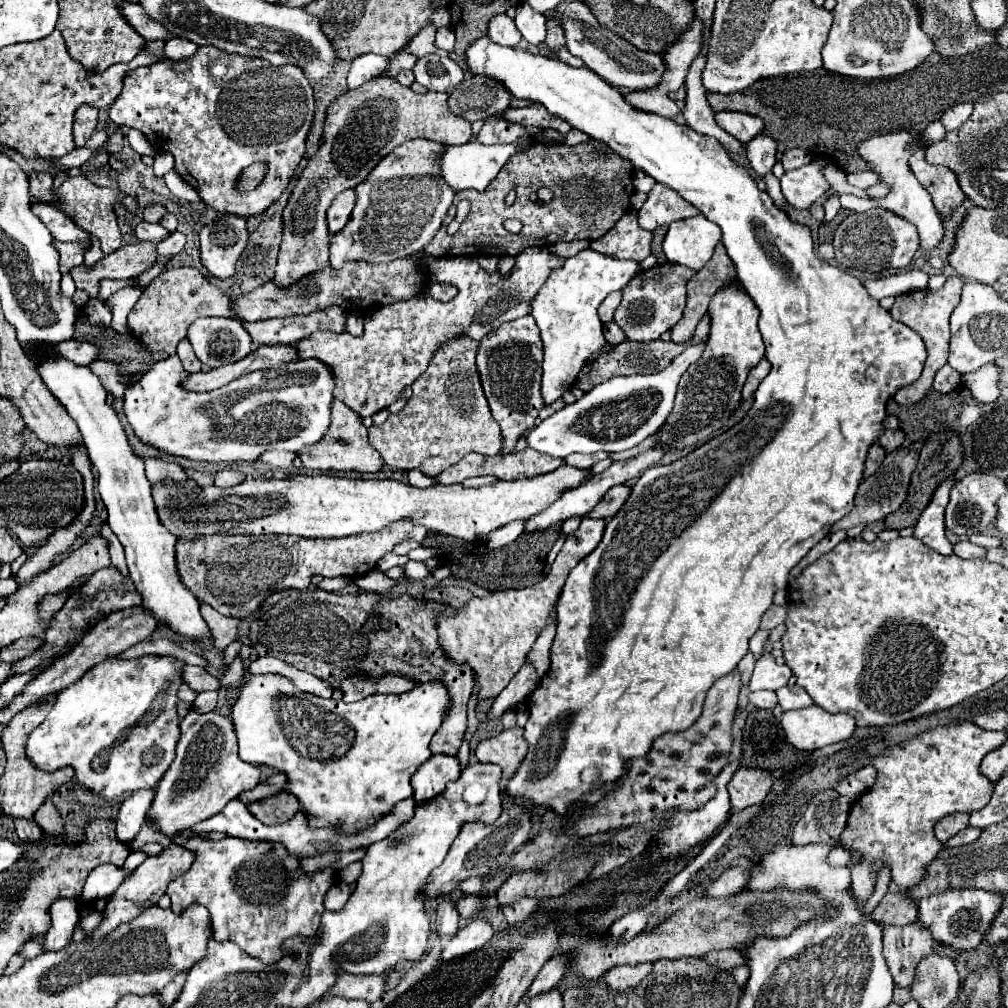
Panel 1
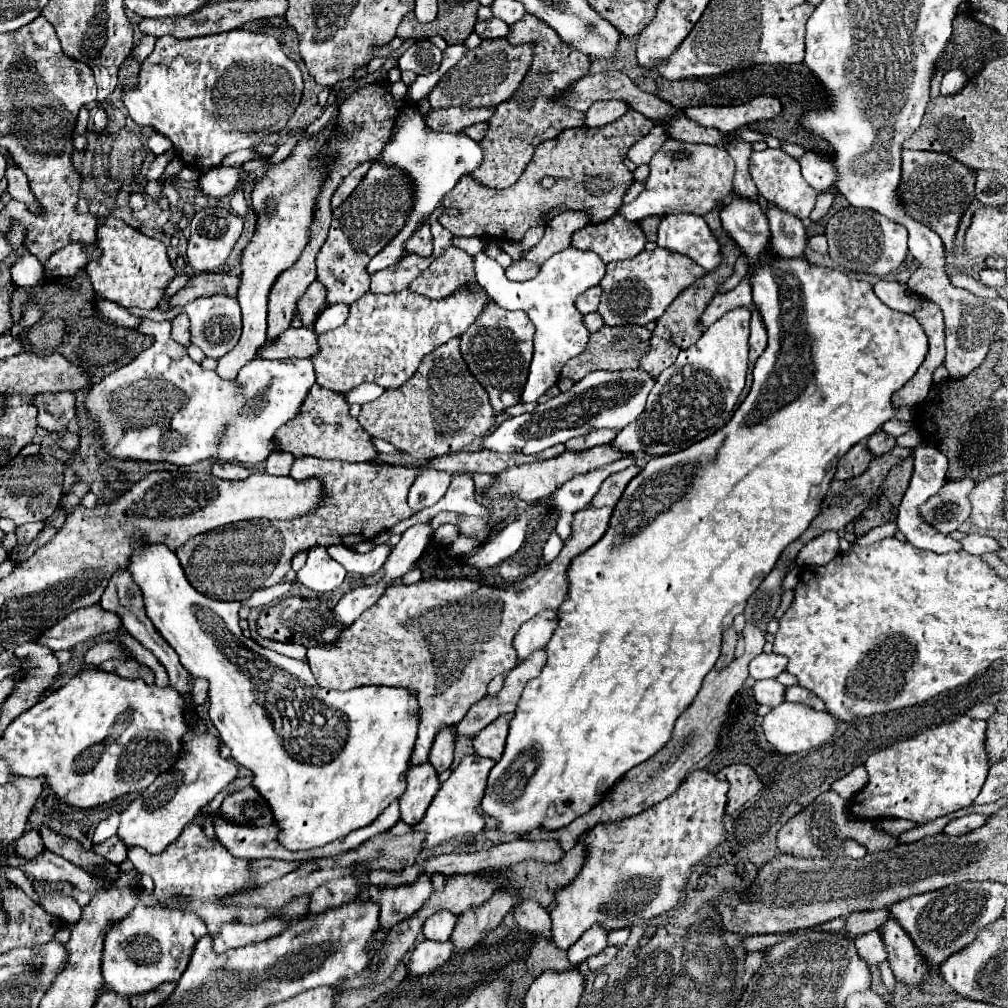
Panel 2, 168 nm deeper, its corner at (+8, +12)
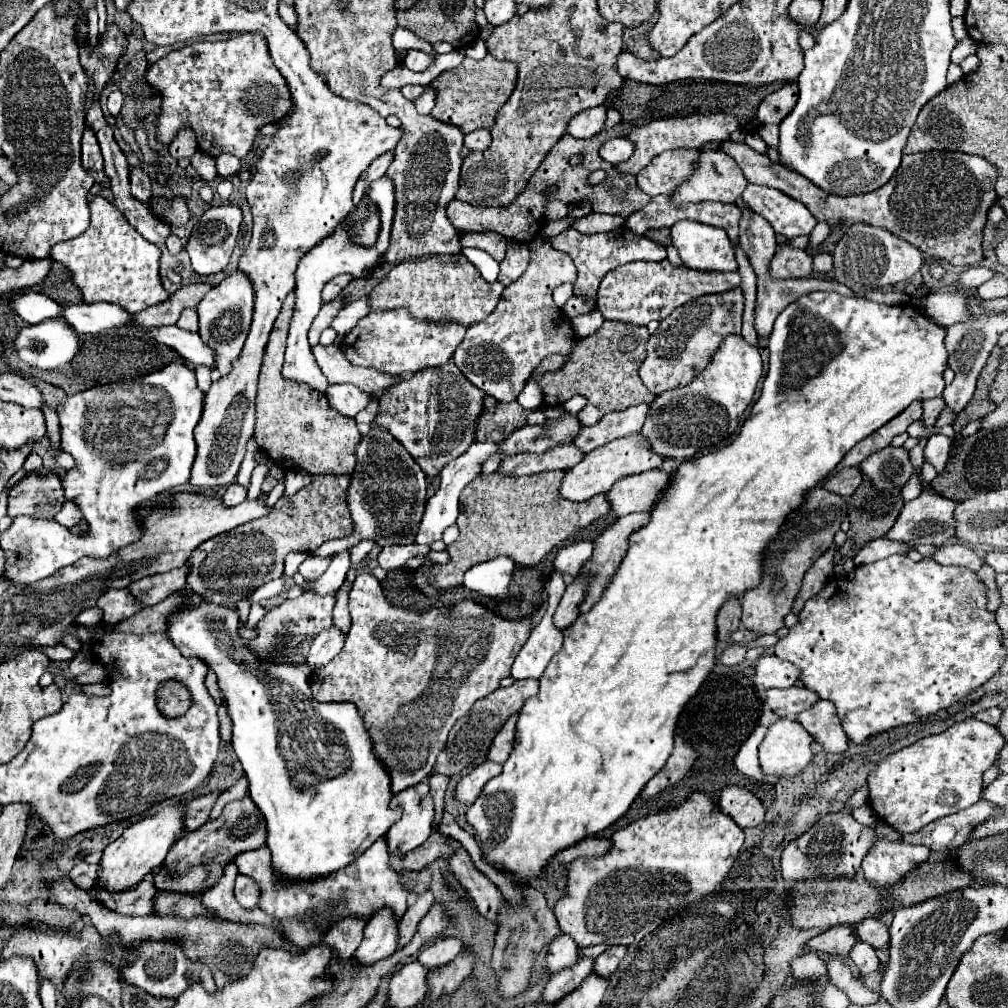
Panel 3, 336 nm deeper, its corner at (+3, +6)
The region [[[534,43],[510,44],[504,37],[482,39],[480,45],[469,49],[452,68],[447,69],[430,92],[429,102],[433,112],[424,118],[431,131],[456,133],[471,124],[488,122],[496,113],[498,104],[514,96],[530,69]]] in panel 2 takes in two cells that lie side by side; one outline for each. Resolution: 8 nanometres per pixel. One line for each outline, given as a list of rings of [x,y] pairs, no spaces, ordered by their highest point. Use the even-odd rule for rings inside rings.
[[[504,37],[482,39],[480,45],[469,49],[452,68],[447,69],[438,84],[430,92],[429,102],[432,108],[446,109],[498,107],[514,96],[530,69],[534,43],[510,44]]]
[[[497,107],[435,109],[424,118],[431,131],[456,133],[471,124],[488,122],[496,113]]]

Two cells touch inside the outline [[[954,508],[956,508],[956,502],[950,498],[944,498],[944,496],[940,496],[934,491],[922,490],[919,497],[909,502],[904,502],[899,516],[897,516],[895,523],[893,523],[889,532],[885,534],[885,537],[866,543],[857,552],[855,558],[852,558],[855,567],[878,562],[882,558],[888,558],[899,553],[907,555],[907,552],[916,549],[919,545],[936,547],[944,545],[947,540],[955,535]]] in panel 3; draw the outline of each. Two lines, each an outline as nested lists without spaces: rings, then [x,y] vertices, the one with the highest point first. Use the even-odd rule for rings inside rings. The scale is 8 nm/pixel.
[[[922,490],[919,497],[904,502],[899,516],[897,516],[889,532],[885,534],[885,538],[904,543],[906,551],[902,551],[902,555],[907,555],[907,552],[916,549],[919,545],[936,547],[944,545],[947,540],[955,535],[954,508],[956,508],[956,502],[950,498],[944,498],[934,491]]]
[[[885,537],[877,538],[873,542],[866,543],[863,548],[857,552],[853,562],[855,567],[859,567],[864,564],[871,564],[878,562],[882,558],[888,558],[891,555],[902,553],[906,551],[906,545],[904,543],[891,541]]]

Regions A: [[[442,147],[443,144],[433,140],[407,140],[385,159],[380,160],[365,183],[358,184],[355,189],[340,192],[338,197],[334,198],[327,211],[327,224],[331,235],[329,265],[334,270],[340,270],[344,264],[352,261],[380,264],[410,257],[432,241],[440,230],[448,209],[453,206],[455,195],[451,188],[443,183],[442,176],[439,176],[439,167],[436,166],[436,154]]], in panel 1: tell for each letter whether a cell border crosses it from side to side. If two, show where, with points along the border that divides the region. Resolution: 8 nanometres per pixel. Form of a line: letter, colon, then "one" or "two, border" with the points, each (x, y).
A: two, border (355, 188), (356, 202), (349, 218), (337, 232), (331, 235)

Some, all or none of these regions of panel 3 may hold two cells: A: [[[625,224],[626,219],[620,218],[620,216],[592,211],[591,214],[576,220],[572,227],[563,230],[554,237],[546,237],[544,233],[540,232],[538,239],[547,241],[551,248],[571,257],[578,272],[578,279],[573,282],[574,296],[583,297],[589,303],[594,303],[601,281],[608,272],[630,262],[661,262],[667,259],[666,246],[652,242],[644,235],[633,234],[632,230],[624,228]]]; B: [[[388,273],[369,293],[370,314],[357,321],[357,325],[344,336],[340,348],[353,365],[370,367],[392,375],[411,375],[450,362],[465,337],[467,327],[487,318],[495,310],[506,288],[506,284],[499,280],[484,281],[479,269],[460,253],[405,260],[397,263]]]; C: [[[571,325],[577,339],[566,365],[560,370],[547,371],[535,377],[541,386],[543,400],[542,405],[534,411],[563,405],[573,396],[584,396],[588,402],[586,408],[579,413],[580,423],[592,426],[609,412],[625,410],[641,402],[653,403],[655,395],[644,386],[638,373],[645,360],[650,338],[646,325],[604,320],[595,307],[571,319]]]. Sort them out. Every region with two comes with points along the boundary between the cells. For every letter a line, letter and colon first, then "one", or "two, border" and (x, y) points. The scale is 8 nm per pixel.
A: two, border (571, 228), (582, 233), (597, 233), (610, 231), (615, 228), (623, 228)
B: two, border (370, 313), (403, 307), (416, 318), (438, 322), (454, 320), (466, 328)
C: two, border (604, 320), (594, 332), (577, 338)

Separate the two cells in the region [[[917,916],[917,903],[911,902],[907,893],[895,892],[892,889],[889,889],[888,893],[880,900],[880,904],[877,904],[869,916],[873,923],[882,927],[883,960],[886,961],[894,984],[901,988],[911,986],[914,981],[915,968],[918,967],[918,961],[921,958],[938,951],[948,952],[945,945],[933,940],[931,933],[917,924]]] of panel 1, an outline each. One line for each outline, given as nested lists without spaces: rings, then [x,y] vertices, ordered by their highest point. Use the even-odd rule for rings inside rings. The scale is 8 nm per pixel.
[[[889,889],[880,900],[880,904],[877,904],[870,913],[869,918],[881,927],[905,927],[907,924],[917,922],[917,916],[917,903],[911,902],[907,893]]]
[[[917,922],[907,924],[905,927],[882,927],[882,946],[883,960],[886,961],[894,984],[901,988],[909,988],[911,986],[914,981],[915,968],[918,967],[918,961],[921,958],[938,951],[948,952],[945,945],[933,940],[931,933],[923,929]]]

